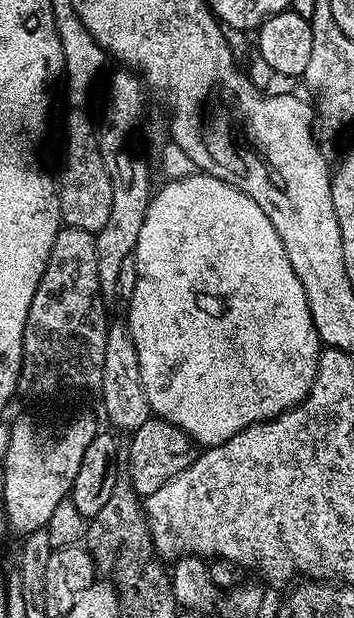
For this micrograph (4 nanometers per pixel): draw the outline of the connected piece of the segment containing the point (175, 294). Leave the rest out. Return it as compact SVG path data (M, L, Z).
M193 173L184 176L182 179L171 179L162 183L163 187L153 192L150 204L146 207L146 216L144 217L144 225L140 225L140 237L134 246L132 256L134 271L138 276L134 279L134 292L130 295L130 320L128 326L132 333L132 341L136 345L136 353L138 354L138 368L140 369L140 382L144 393L148 397L148 405L151 412L157 418L168 421L172 425L176 425L185 435L189 435L199 448L215 447L224 441L228 441L232 437L236 437L236 433L240 433L244 428L250 427L253 423L262 423L265 419L275 419L277 415L282 415L286 411L291 411L293 407L298 406L310 392L310 386L314 384L314 378L318 375L318 357L320 354L320 340L318 338L318 330L314 328L314 315L310 312L310 302L306 300L306 284L300 281L300 277L294 272L292 261L288 259L288 253L284 249L284 241L276 233L276 229L272 225L272 221L268 221L268 217L264 213L264 209L260 209L260 205L256 205L256 201L252 201L252 197L248 197L244 193L240 193L240 189L236 189L232 185L228 185L224 181L220 181L214 175L205 173Z

